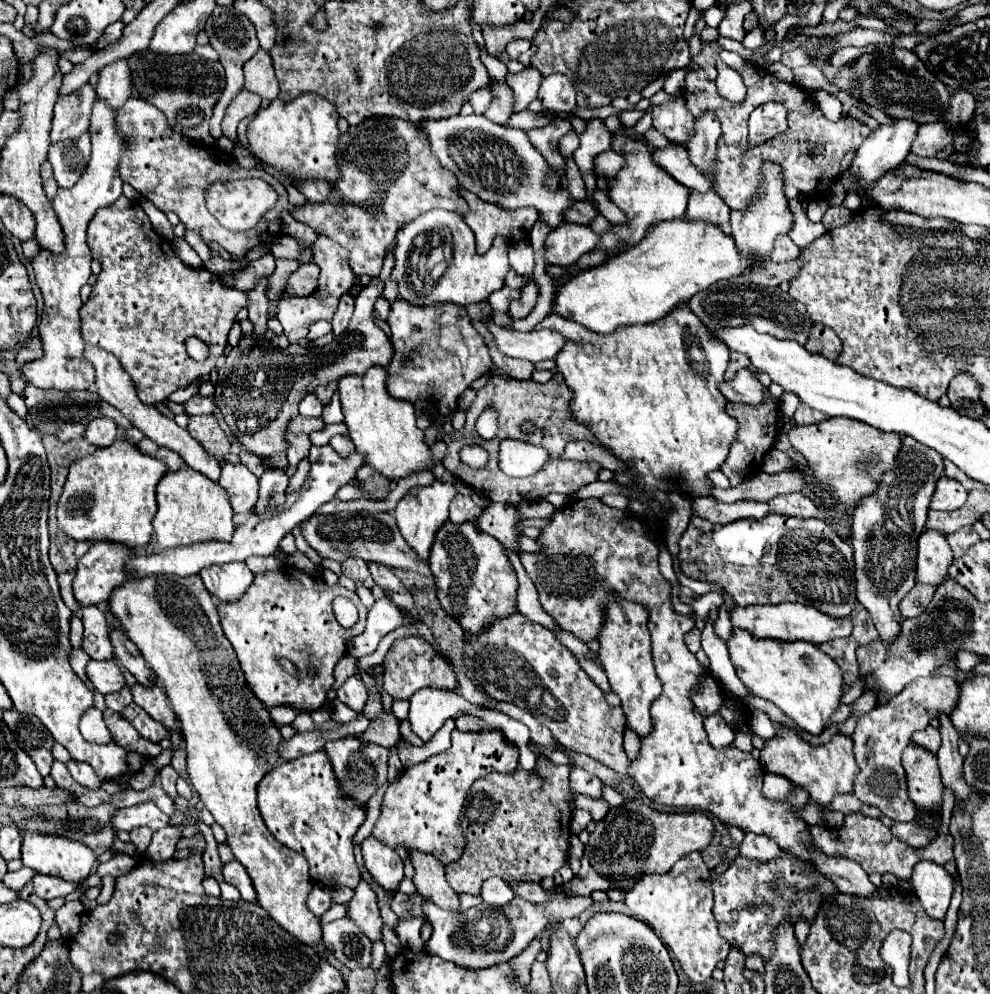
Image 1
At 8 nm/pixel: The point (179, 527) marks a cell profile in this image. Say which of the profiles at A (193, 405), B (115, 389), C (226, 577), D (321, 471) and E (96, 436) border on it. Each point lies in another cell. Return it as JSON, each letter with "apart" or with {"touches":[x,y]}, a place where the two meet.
{"A":"apart","B":{"touches":[200,472]},"C":"apart","D":{"touches":[197,542]},"E":"apart"}

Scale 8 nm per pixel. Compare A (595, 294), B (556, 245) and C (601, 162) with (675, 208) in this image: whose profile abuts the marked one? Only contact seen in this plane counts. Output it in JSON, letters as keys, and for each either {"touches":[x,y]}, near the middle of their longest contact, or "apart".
{"A":{"touches":[644,233]},"B":{"touches":[598,240]},"C":{"touches":[621,166]}}

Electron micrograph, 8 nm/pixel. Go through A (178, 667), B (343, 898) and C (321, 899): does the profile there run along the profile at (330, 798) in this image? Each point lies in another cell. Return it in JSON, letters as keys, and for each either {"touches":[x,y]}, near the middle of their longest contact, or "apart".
{"A":{"touches":[269,829]},"B":{"touches":[342,886]},"C":{"touches":[322,885]}}

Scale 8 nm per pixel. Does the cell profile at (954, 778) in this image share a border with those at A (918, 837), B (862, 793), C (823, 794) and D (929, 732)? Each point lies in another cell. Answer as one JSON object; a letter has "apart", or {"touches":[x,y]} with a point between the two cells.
{"A":"apart","B":{"touches":[941,712]},"C":"apart","D":{"touches":[940,741]}}

